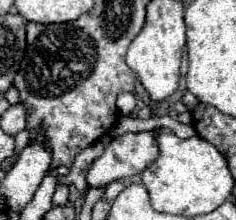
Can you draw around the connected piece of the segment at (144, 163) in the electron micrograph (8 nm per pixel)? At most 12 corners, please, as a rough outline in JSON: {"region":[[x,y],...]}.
{"region":[[157,131],[115,137],[89,187],[133,177],[157,157]]}

